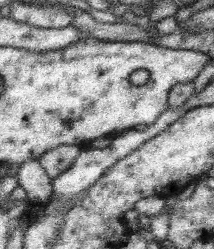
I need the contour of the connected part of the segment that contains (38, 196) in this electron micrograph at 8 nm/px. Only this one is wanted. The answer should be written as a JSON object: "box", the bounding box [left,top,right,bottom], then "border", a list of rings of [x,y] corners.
{"box":[16,159,54,204],"border":[[[30,159],[28,162],[19,164],[16,172],[20,187],[26,193],[26,200],[29,204],[48,204],[52,194],[54,194],[54,185],[50,175],[45,174],[44,165],[40,159]]]}

